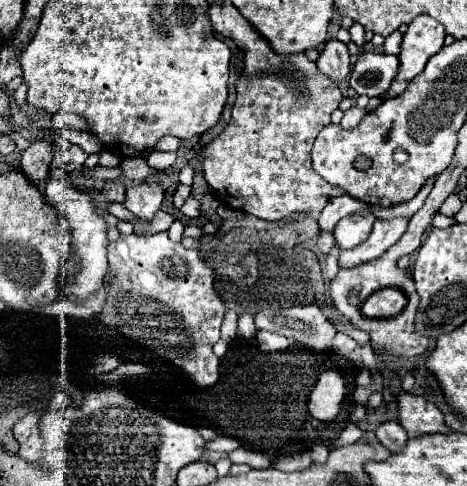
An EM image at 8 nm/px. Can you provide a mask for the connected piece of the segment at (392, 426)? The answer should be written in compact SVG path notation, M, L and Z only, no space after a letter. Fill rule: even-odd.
M385 422L375 430L379 442L389 448L391 452L401 452L407 444L407 432L403 430L403 426L399 422Z

